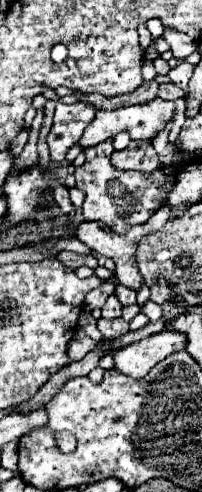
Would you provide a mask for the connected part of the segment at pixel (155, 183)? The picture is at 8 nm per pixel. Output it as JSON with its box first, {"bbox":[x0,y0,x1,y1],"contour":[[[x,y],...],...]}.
{"bbox":[75,140,175,234],"contour":[[[105,140],[97,144],[97,148],[87,148],[83,152],[85,152],[85,164],[75,170],[75,180],[77,180],[77,188],[85,194],[81,206],[81,214],[85,220],[99,220],[111,226],[115,232],[123,234],[131,226],[147,222],[149,216],[165,204],[165,200],[161,200],[163,186],[167,196],[175,182],[173,176],[165,176],[163,170],[157,170],[153,174],[143,174],[143,172],[125,172],[113,168],[111,164],[113,140]]]}

